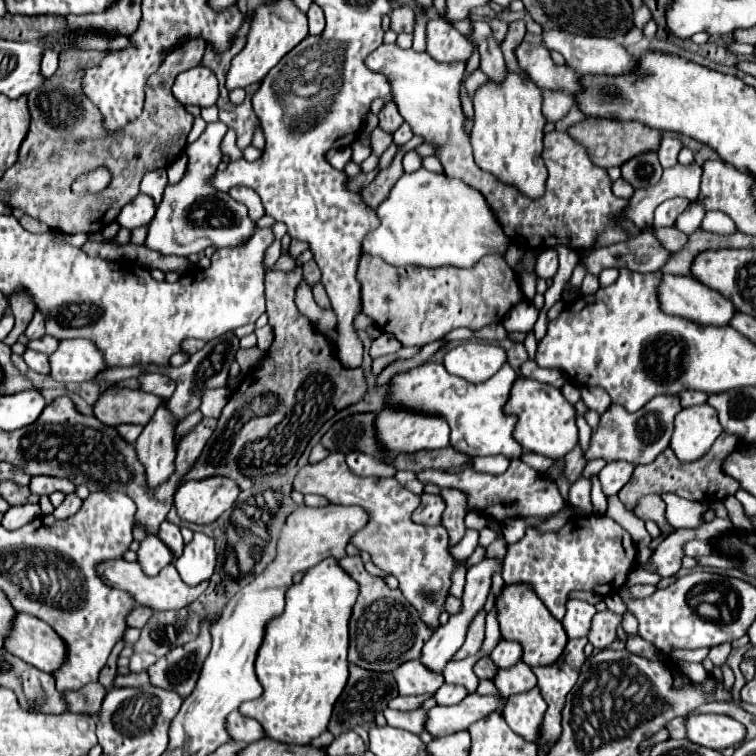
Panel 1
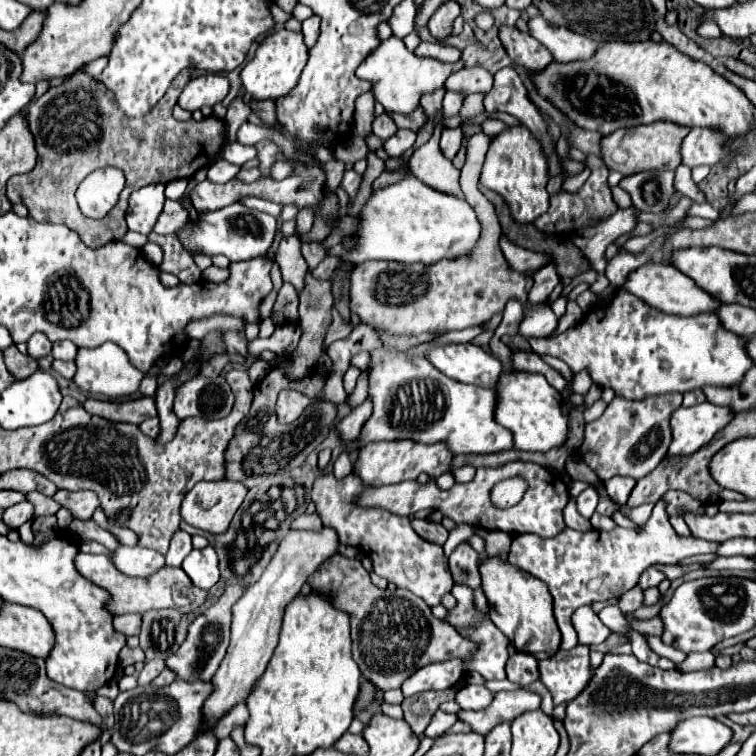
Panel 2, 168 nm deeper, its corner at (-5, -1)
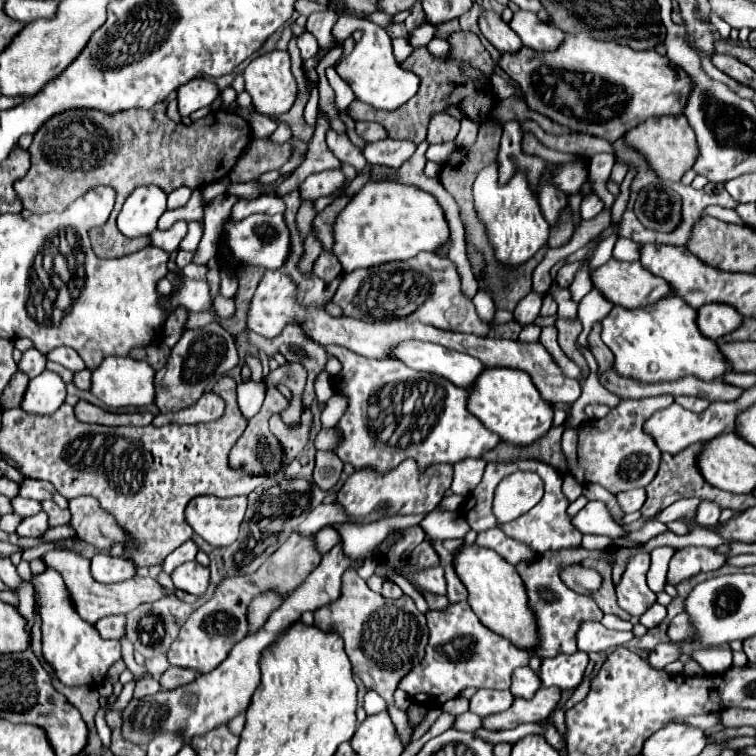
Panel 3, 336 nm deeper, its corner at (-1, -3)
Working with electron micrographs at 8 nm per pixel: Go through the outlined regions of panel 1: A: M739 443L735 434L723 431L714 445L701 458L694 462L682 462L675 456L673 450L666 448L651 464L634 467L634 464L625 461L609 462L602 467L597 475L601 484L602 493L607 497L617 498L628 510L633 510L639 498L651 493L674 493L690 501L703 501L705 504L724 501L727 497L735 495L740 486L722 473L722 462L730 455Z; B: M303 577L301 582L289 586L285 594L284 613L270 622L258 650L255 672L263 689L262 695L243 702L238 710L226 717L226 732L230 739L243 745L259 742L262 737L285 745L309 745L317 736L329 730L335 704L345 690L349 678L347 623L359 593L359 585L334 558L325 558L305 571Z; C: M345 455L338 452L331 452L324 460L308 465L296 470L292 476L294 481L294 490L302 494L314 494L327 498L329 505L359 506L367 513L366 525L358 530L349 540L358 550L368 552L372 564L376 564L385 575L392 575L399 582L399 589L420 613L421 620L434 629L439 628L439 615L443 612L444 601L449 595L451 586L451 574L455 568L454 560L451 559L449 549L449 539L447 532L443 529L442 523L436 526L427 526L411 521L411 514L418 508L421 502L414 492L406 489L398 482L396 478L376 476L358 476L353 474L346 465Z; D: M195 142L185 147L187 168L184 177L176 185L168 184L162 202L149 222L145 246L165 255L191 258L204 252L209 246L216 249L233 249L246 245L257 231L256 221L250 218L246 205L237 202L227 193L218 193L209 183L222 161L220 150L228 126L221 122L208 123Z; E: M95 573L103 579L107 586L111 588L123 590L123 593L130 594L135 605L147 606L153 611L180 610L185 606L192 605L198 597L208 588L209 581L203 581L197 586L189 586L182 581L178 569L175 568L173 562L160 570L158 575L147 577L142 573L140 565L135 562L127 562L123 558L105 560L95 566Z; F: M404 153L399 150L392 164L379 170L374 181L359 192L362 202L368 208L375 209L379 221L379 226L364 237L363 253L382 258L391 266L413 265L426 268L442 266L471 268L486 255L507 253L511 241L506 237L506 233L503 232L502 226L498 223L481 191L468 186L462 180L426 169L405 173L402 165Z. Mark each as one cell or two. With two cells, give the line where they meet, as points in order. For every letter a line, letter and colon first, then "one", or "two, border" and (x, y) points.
A: two, border (635, 467), (629, 480), (617, 492), (617, 495)
B: two, border (237, 711), (243, 716), (251, 717), (255, 720), (262, 728), (263, 736)
C: one
D: one
E: one
F: two, border (405, 173), (391, 187), (375, 209)

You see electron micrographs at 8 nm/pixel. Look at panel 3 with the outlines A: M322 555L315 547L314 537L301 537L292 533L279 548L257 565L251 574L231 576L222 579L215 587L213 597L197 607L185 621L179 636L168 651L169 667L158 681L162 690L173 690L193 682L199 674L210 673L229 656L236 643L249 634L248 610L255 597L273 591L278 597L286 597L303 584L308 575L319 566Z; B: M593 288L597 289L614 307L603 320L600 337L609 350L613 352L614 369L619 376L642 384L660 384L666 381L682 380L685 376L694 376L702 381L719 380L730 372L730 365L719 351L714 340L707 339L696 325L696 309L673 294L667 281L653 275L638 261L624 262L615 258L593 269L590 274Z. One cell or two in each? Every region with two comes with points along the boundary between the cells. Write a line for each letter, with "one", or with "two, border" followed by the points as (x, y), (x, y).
A: two, border (172, 666), (193, 668), (200, 673)
B: two, border (672, 294), (637, 308), (614, 306)

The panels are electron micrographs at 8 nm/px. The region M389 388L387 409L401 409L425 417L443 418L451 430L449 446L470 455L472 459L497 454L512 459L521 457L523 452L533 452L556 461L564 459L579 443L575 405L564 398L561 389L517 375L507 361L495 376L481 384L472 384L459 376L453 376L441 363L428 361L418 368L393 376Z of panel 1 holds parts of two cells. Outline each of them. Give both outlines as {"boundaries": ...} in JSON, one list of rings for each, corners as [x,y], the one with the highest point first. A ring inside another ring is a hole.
{"boundaries":[[[[428,361],[391,378],[386,408],[443,418],[451,430],[449,446],[472,459],[497,454],[509,459],[518,458],[524,451],[513,437],[517,419],[505,413],[505,404],[516,377],[516,372],[506,361],[495,376],[484,383],[472,384],[449,374],[441,363]]],[[[517,375],[505,404],[505,413],[517,419],[513,437],[526,453],[533,452],[556,461],[564,459],[579,443],[575,405],[570,404],[561,389],[554,386]]]]}

